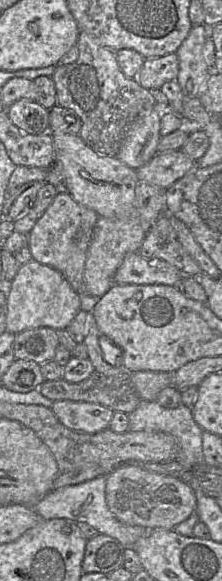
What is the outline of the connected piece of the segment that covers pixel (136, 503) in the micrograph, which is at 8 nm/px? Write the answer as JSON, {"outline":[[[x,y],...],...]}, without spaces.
{"outline":[[[124,463],[106,476],[106,503],[121,522],[149,530],[173,529],[196,509],[194,490],[180,479],[148,471],[138,464]]]}

